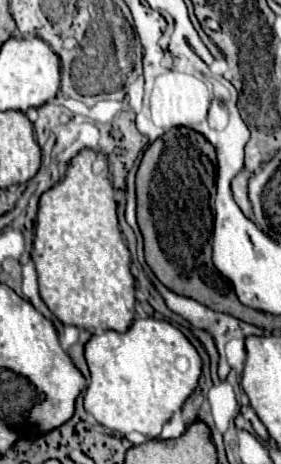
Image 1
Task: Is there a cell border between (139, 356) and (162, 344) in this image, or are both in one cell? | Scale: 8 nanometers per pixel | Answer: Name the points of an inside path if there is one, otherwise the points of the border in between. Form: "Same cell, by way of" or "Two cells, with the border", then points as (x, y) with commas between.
Same cell, by way of (151, 348)

